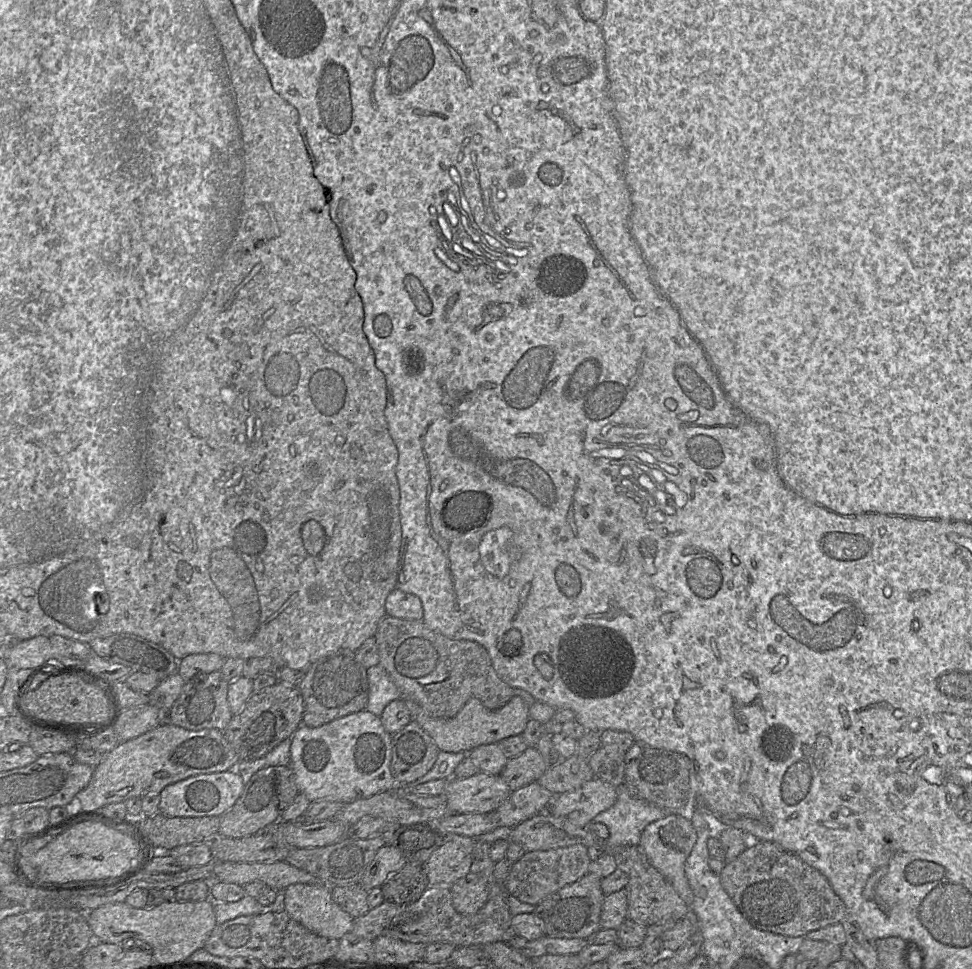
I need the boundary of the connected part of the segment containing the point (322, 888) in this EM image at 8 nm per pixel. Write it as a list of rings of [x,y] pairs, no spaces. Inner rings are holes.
[[[291,884],[283,893],[285,912],[310,932],[321,937],[340,940],[346,933],[352,931],[354,918],[333,901],[330,887],[326,884]]]

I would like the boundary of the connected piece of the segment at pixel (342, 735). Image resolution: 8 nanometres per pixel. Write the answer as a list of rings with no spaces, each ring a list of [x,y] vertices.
[[[366,709],[316,728],[301,724],[292,735],[290,760],[298,792],[304,794],[311,802],[328,800],[347,804],[398,786],[390,769],[391,737],[392,735],[384,729],[380,717]]]

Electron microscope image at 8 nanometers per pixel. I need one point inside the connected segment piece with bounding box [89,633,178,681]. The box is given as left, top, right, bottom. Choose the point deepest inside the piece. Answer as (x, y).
(140, 655)

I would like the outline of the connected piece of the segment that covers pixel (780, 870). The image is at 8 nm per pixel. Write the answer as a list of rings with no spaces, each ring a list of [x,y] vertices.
[[[751,840],[737,858],[725,862],[719,875],[738,910],[760,930],[799,937],[848,919],[845,904],[827,878],[774,842]]]

